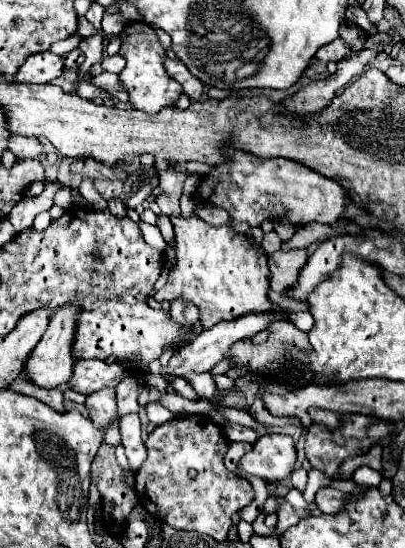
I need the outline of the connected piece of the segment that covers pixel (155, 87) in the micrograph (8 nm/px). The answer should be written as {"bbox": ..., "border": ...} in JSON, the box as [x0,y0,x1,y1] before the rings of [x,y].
{"bbox":[118,23,182,115],"border":[[[130,23],[124,27],[120,37],[122,37],[120,55],[126,59],[126,67],[118,77],[122,87],[128,91],[130,105],[148,115],[154,115],[160,109],[174,105],[182,95],[182,85],[174,83],[174,79],[170,79],[162,67],[162,61],[166,59],[166,51],[158,41],[156,31],[146,23]]]}

